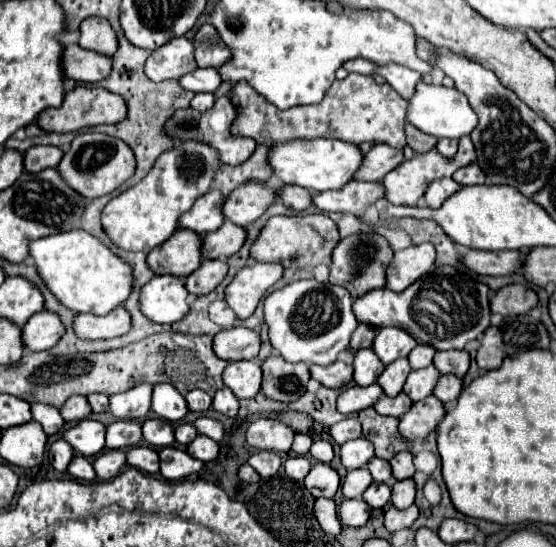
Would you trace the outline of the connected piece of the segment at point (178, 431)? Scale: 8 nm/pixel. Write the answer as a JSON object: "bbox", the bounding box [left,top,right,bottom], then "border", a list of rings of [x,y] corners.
{"bbox":[175,424,197,444],"border":[[[181,424],[175,428],[175,440],[179,444],[189,444],[195,440],[195,436],[197,436],[197,430],[193,428],[193,424]]]}

